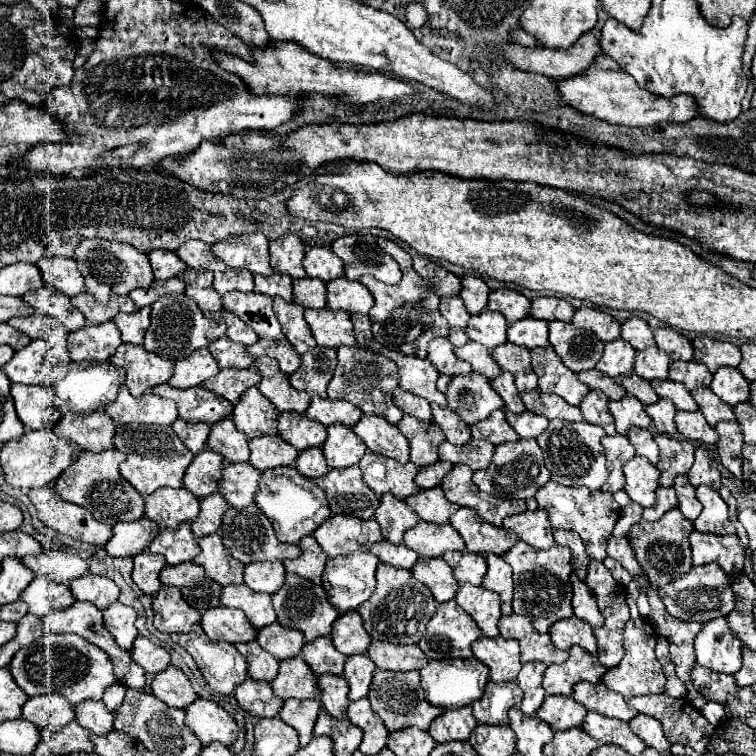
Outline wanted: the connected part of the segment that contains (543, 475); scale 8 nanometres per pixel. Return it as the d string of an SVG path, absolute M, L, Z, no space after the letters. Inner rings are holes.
M520 438L518 442L498 444L488 470L474 472L472 482L476 484L476 488L480 488L480 490L484 490L484 492L488 492L492 496L528 500L528 498L534 498L534 494L546 482L550 482L550 472L544 466L542 450L540 450L536 438Z

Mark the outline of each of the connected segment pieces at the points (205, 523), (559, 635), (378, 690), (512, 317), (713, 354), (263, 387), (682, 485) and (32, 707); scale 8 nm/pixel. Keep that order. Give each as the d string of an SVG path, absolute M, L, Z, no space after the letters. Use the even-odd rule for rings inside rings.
M214 492L200 500L200 514L192 520L192 532L196 538L214 534L220 526L224 512L228 510L228 502L220 492Z
M576 616L558 620L556 624L552 624L548 634L550 634L554 646L560 650L570 650L570 646L578 644L584 650L588 650L590 654L596 654L596 638L586 620L580 620Z
M376 670L374 678L372 678L372 684L370 684L368 700L372 704L372 710L384 720L384 724L390 732L400 730L400 728L408 728L408 726L416 726L420 730L426 730L430 726L430 722L440 712L444 712L444 710L426 702L424 690L420 688L420 674L416 670L412 670L412 672Z
M510 288L492 290L490 300L488 300L488 308L492 312L500 312L508 324L530 316L530 300Z
M700 336L692 340L694 360L704 364L712 374L722 366L738 366L740 364L740 348L732 342L720 342L708 336Z
M268 356L256 358L252 364L252 370L262 376L262 380L256 384L256 388L266 398L270 398L280 412L296 412L296 414L306 412L306 408L310 404L310 396L306 392L300 392L290 386L288 376L280 372L278 362L274 358L268 358Z
M676 476L674 480L674 490L678 496L678 510L684 514L684 518L688 520L696 520L698 514L702 512L702 504L698 502L692 484L688 484L686 476Z
M40 694L28 698L22 708L22 718L32 722L38 730L44 728L64 728L64 724L74 720L74 706L64 700L64 696L56 694Z

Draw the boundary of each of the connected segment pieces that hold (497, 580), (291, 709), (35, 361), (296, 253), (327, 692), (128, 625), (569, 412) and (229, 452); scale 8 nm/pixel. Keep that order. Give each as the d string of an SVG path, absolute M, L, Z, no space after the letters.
M496 554L486 556L488 572L484 576L482 586L500 594L502 598L502 614L512 614L512 568L510 564Z
M286 700L280 718L298 730L300 736L300 748L304 748L312 740L312 730L318 718L320 702L318 700Z
M36 338L30 340L30 344L18 352L14 352L12 360L4 366L4 372L12 382L24 382L24 384L40 384L40 364L46 352L44 340Z
M284 234L270 244L270 264L274 272L290 274L292 278L304 278L304 258L306 246L298 234Z
M322 674L320 676L320 688L322 688L322 706L328 714L336 718L346 718L346 708L350 704L348 700L348 682L344 676L334 674Z
M114 602L108 608L104 608L102 614L104 614L104 626L114 636L116 644L124 650L130 650L134 638L138 636L138 630L134 626L136 616L138 616L136 610L120 602Z
M534 390L528 394L522 394L522 402L524 402L526 410L530 410L534 414L542 414L548 420L554 420L554 418L562 418L568 422L584 420L578 406L568 404L566 400L562 400L556 394L544 394L540 390Z
M224 418L216 424L212 424L206 448L218 452L224 456L226 462L246 462L250 456L248 450L248 438L240 430L236 430L232 418Z

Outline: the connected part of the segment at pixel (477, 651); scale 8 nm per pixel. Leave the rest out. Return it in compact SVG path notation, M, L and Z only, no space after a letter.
M482 636L472 644L472 652L490 668L492 682L514 682L522 668L518 640Z

